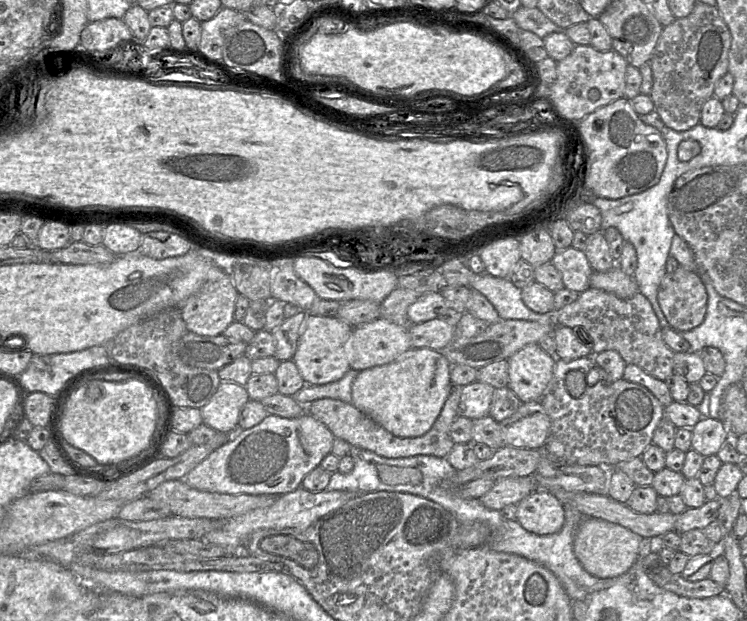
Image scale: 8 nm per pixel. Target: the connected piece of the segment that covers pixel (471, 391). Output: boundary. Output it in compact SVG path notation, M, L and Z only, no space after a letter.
M477 380L460 387L458 415L470 419L489 415L494 390L493 386Z

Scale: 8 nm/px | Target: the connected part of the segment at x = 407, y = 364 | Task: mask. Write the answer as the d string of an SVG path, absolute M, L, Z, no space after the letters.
M411 348L390 363L359 371L352 383L351 403L395 436L421 436L431 428L452 391L450 367L443 351Z

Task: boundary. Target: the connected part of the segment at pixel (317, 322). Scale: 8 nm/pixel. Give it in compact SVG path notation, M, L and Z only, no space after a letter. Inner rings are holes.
M308 314L292 357L306 384L339 380L350 369L353 327L337 316Z

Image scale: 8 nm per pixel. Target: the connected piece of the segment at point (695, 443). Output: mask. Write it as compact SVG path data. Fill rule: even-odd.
M702 417L690 429L692 430L691 449L702 456L713 456L726 441L730 440L725 425L711 417Z

